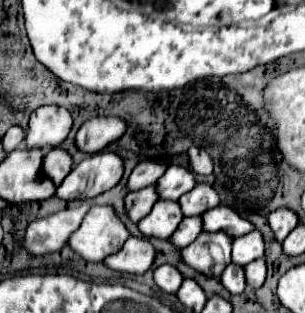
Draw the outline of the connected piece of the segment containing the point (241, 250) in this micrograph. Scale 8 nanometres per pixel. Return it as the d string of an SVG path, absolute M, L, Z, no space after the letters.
M256 229L244 237L232 239L232 263L244 267L262 255L264 255L264 241Z

